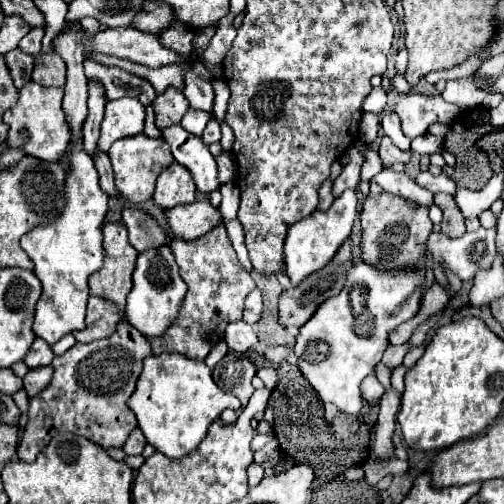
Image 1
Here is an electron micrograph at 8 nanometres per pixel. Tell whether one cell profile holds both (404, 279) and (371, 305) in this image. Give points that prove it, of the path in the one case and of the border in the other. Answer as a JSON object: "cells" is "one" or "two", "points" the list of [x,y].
{"cells":"one","points":[[390,299]]}

